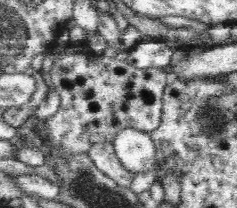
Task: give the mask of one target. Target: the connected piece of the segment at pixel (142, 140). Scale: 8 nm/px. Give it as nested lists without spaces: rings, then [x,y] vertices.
[[[126,127],[116,133],[113,148],[119,163],[133,173],[144,173],[154,167],[156,150],[150,133]]]

